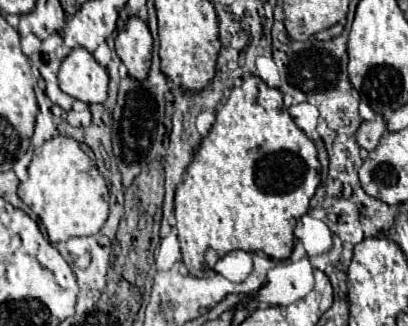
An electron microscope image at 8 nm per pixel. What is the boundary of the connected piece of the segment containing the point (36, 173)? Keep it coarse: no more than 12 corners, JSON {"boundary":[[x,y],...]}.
{"boundary":[[85,143],[35,147],[17,195],[51,243],[97,235],[109,191]]}

